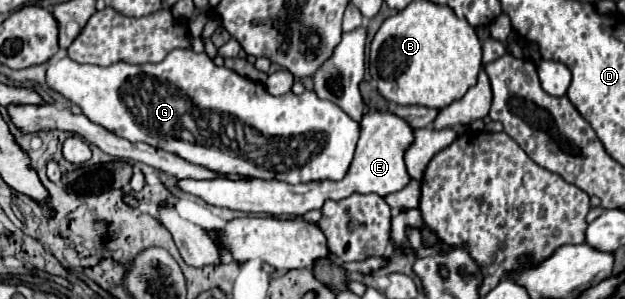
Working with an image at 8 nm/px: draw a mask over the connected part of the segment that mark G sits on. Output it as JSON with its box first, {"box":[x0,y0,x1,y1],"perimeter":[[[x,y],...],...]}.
{"box":[46,49,360,183],"perimeter":[[[174,49],[170,51],[164,61],[160,63],[142,63],[142,65],[130,65],[130,63],[114,63],[110,67],[98,67],[98,65],[80,65],[76,61],[70,61],[70,57],[54,57],[48,63],[48,71],[46,71],[46,81],[48,87],[58,91],[60,95],[64,95],[66,99],[70,99],[70,103],[78,105],[82,109],[82,113],[94,121],[96,125],[108,129],[110,133],[128,139],[128,141],[142,141],[148,143],[152,147],[164,149],[168,153],[174,153],[190,163],[208,167],[212,171],[218,173],[240,173],[240,175],[248,175],[248,177],[256,177],[256,179],[278,179],[278,181],[286,181],[286,183],[306,183],[306,181],[318,181],[318,179],[334,179],[340,181],[348,169],[350,163],[354,159],[354,151],[356,151],[356,143],[360,137],[360,123],[354,121],[352,117],[348,117],[346,113],[342,113],[342,109],[338,109],[338,105],[334,105],[332,101],[324,101],[318,99],[318,95],[314,91],[304,91],[302,95],[294,95],[292,91],[288,91],[286,95],[270,95],[266,91],[266,87],[262,83],[256,83],[248,77],[238,75],[236,71],[228,69],[228,67],[218,67],[214,65],[214,61],[206,55],[206,53],[196,53],[192,49]]]}

